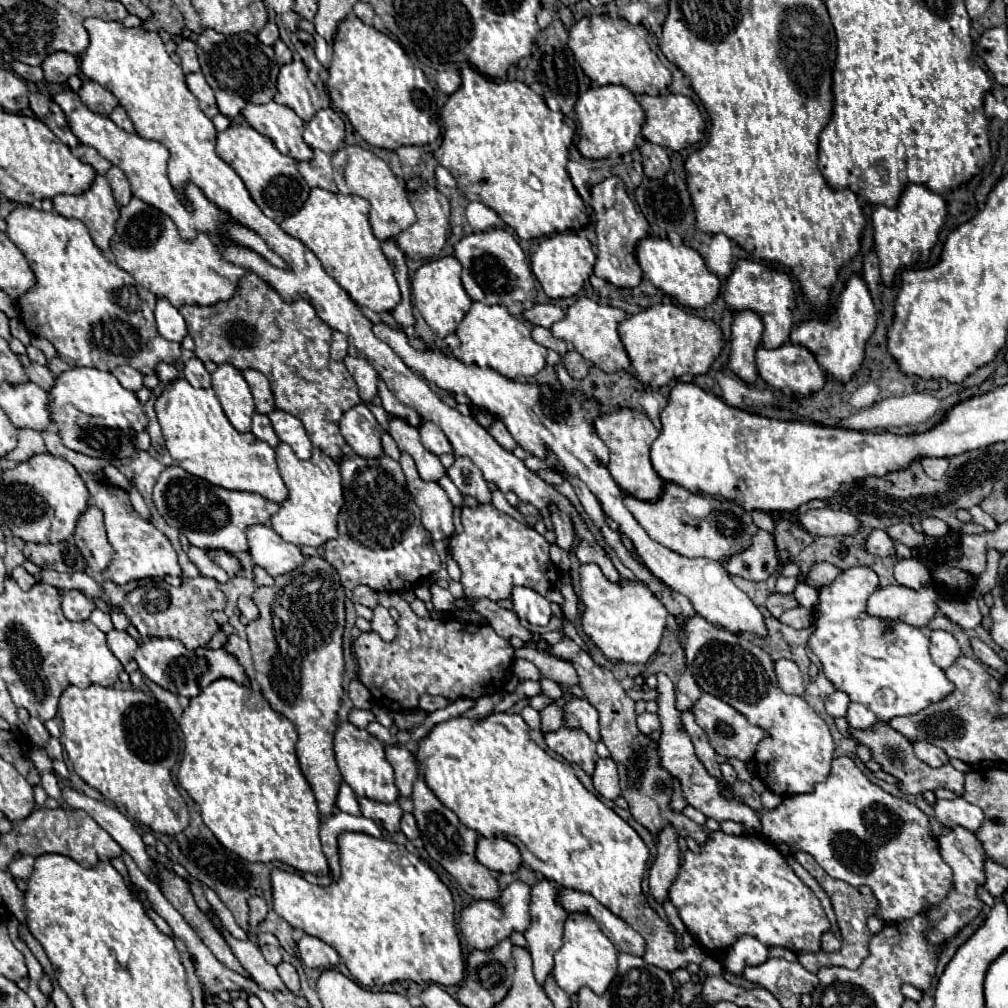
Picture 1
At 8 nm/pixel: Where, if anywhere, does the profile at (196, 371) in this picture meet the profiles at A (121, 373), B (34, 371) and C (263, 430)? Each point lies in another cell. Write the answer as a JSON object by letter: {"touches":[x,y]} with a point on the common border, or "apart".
{"A":"apart","B":"apart","C":"apart"}

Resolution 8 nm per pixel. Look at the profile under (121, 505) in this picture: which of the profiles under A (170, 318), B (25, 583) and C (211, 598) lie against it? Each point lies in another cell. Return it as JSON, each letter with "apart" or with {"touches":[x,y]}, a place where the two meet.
{"A":"apart","B":"apart","C":{"touches":[152,578]}}

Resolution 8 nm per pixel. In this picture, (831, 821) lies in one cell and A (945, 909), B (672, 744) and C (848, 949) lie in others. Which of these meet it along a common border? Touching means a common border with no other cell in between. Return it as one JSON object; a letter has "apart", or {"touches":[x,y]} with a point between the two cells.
{"A":{"touches":[952,875]},"B":{"touches":[760,821]},"C":{"touches":[843,880]}}

